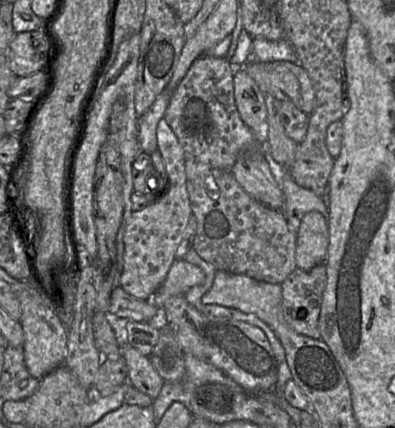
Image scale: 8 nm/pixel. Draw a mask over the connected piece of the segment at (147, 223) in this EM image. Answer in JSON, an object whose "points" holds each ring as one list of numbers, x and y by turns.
{"points":[[161,119,157,126,157,146,169,181,167,192,155,204,132,213,124,234,123,269,120,287,132,297,151,301,178,260,177,251,192,216,186,183,185,152,171,127]]}

